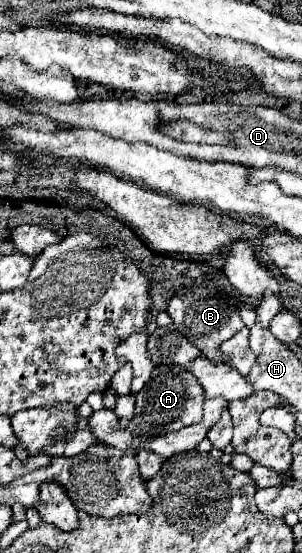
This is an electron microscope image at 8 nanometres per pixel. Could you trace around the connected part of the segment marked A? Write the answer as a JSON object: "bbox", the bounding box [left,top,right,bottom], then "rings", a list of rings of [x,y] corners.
{"bbox":[130,366,204,438],"rings":[[[160,366],[152,372],[152,378],[136,396],[136,410],[130,422],[130,430],[138,438],[164,436],[166,432],[178,432],[184,426],[198,424],[202,420],[204,394],[200,384],[182,366]]]}

